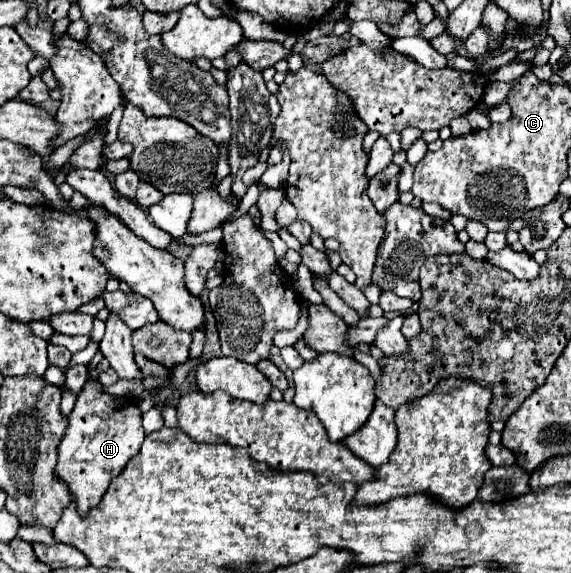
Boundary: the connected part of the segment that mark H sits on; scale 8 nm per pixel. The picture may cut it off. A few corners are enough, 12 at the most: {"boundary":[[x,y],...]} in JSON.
{"boundary":[[88,379],[56,475],[80,515],[146,437],[136,399]]}

